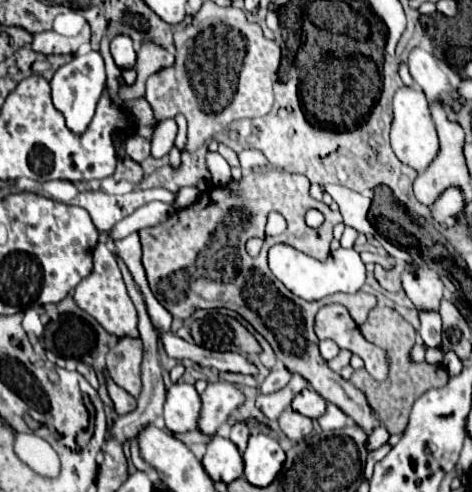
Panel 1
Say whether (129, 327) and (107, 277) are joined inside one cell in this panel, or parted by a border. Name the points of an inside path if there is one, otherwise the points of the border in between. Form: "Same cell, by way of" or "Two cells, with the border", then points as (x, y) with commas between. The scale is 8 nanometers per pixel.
Same cell, by way of (123, 299)

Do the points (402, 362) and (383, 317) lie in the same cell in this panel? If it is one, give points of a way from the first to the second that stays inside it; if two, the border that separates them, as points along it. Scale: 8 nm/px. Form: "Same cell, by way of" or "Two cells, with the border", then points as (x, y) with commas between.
Same cell, by way of (403, 340)

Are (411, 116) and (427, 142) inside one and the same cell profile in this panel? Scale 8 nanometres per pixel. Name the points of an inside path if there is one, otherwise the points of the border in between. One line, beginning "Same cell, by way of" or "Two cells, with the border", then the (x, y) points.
Same cell, by way of (413, 131)

